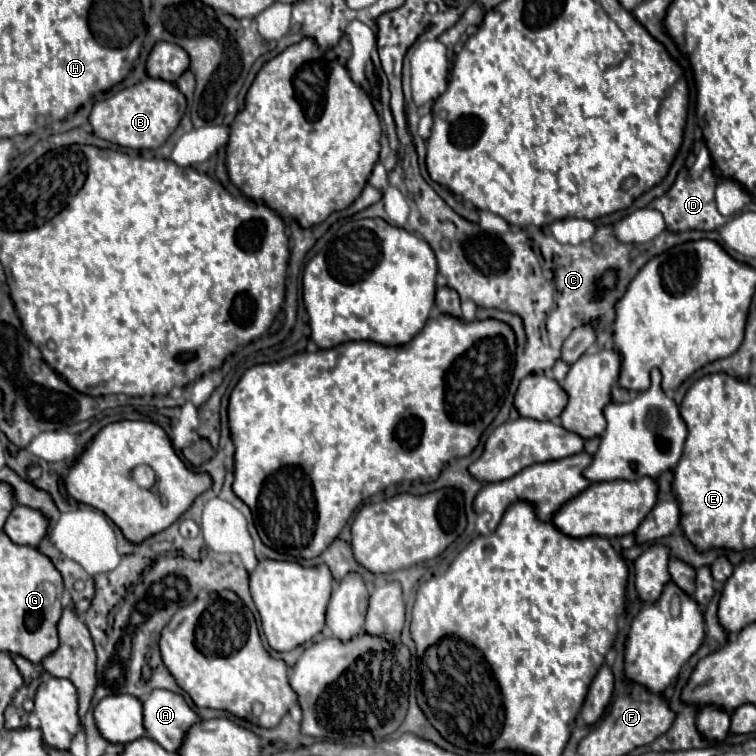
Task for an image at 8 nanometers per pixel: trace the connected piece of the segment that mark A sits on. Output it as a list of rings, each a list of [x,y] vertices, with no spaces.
[[[153,690],[141,706],[147,736],[169,752],[175,752],[185,732],[199,722],[199,716],[189,708],[185,698],[169,690]]]

